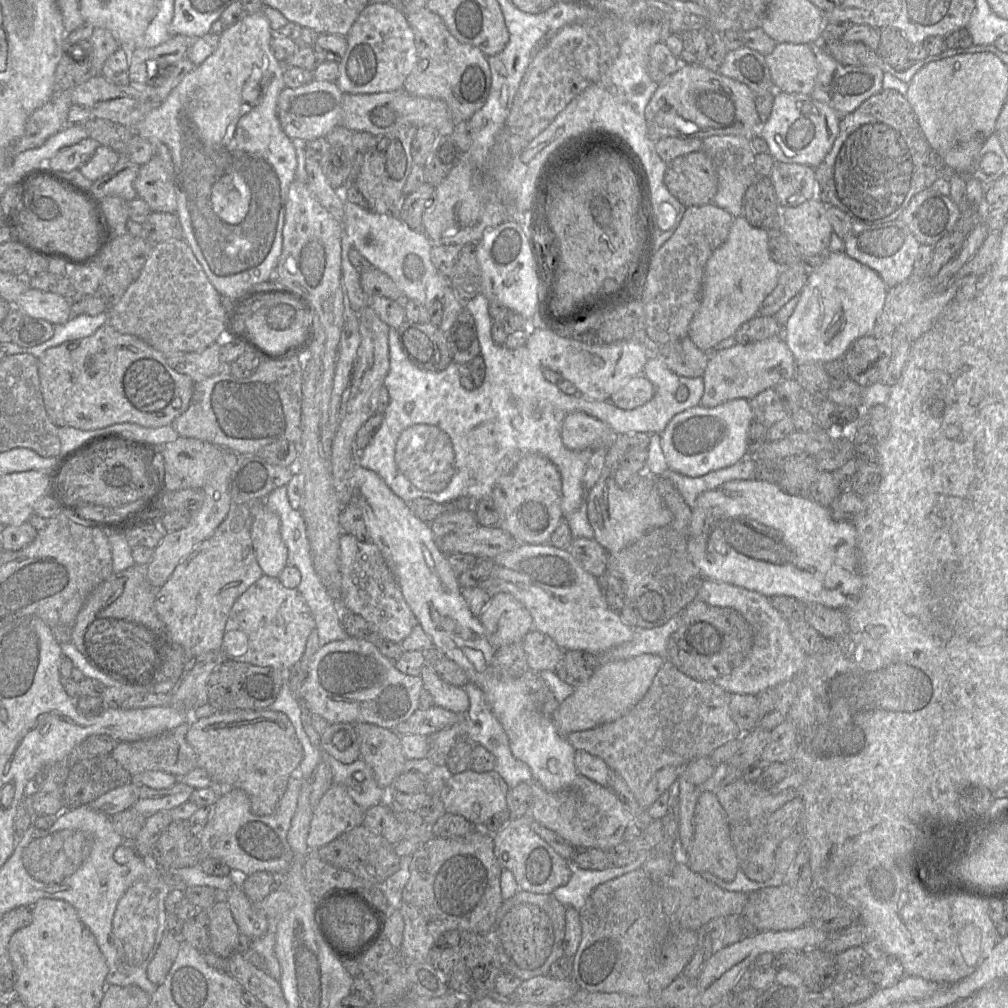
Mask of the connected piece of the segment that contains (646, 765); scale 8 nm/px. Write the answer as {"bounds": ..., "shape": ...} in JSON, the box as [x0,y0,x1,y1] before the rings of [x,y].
{"bounds":[566,660,744,801],"shape":[[[665,660],[645,696],[624,716],[592,729],[570,733],[566,739],[575,751],[582,750],[601,758],[611,771],[625,781],[638,801],[648,782],[661,768],[683,768],[697,758],[709,757],[718,747],[743,736],[744,732],[730,714],[730,697],[731,694],[714,682],[692,679],[679,671],[669,660]]]}

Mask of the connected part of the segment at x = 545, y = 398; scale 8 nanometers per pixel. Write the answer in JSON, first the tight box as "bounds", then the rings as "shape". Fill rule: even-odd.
{"bounds":[356,293,704,520],"shape":[[[481,293],[466,303],[466,309],[475,321],[480,354],[486,365],[485,380],[474,390],[467,390],[461,385],[459,364],[456,362],[452,361],[441,372],[417,368],[404,354],[397,329],[390,328],[390,368],[384,380],[384,387],[388,390],[390,402],[383,414],[380,429],[369,445],[361,452],[357,452],[356,462],[380,476],[393,493],[406,503],[418,498],[440,504],[448,504],[461,497],[479,501],[491,496],[498,479],[509,473],[522,457],[530,453],[538,453],[551,460],[559,470],[562,482],[560,507],[564,520],[584,500],[585,490],[582,479],[593,452],[593,449],[588,448],[580,451],[570,450],[563,444],[561,432],[564,419],[568,414],[584,412],[607,424],[616,434],[661,434],[675,415],[700,404],[704,392],[703,377],[679,376],[653,355],[648,358],[642,374],[654,385],[655,394],[642,406],[632,410],[623,410],[610,400],[597,401],[582,395],[565,394],[544,378],[542,367],[531,357],[525,346],[510,350],[504,345],[494,343],[491,337],[493,320],[489,315],[488,306],[489,301]]]}

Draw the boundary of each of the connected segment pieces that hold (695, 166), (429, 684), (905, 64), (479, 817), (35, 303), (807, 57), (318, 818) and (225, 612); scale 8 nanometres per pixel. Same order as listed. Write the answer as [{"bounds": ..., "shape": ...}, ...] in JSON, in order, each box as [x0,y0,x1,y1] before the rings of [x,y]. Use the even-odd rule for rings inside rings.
[{"bounds":[664,150,718,207],"shape":[[[700,150],[668,163],[664,183],[681,204],[689,207],[713,202],[718,179],[712,160]]]},{"bounds":[421,663,470,714],"shape":[[[427,663],[422,668],[421,678],[424,688],[434,698],[435,705],[456,714],[466,714],[470,703],[468,695],[462,687],[443,681]]]},{"bounds":[876,28,912,72],"shape":[[[884,28],[880,29],[880,42],[876,53],[894,70],[903,72],[912,66],[909,58],[912,46],[897,29]]]},{"bounds":[439,769,509,827],"shape":[[[467,769],[461,773],[448,775],[439,798],[446,813],[460,815],[474,826],[482,827],[494,814],[507,809],[506,795],[509,789],[502,777],[494,770],[477,773]]]},{"bounds":[14,287,73,325],"shape":[[[31,287],[18,296],[14,307],[24,316],[43,319],[53,325],[64,324],[73,316],[65,296]]]},{"bounds":[765,43,818,94],"shape":[[[777,43],[774,50],[765,56],[774,88],[777,91],[811,94],[818,73],[818,64],[815,56],[816,46],[810,44]]]},{"bounds":[307,783,364,852],"shape":[[[333,783],[312,810],[307,846],[311,852],[363,824],[364,810],[351,798],[345,786]]]},{"bounds":[155,505,264,659],"shape":[[[234,505],[213,534],[180,562],[170,578],[157,590],[155,608],[158,616],[170,638],[183,647],[189,659],[221,649],[225,625],[234,602],[264,574],[253,547],[251,523],[251,505]]]}]

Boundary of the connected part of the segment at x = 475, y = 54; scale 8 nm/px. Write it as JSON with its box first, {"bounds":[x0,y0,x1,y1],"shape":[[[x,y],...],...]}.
{"bounds":[403,8,491,123],"shape":[[[421,8],[406,15],[414,34],[416,62],[403,84],[403,90],[411,95],[436,98],[444,101],[453,123],[469,121],[485,104],[491,87],[491,70],[487,56],[478,48],[459,42],[447,29],[442,18],[428,8]]]}

